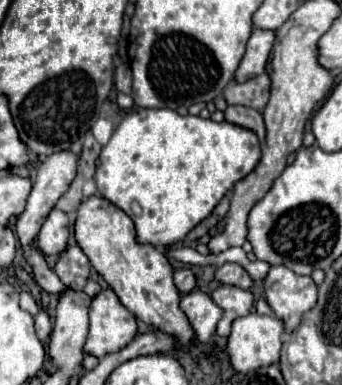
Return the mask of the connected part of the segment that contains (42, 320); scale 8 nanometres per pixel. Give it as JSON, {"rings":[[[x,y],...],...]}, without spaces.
{"rings":[[[40,310],[38,316],[36,316],[36,334],[40,340],[48,340],[52,332],[52,322],[50,322],[50,316],[46,310]]]}

